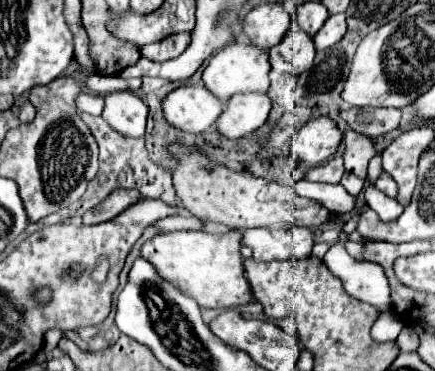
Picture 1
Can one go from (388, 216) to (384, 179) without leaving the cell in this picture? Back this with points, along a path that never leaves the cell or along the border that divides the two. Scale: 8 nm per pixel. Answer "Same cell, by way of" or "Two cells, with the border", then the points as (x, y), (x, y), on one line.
Two cells, with the border (374, 184), (381, 192), (384, 192), (387, 196), (390, 196), (391, 198), (395, 199)

